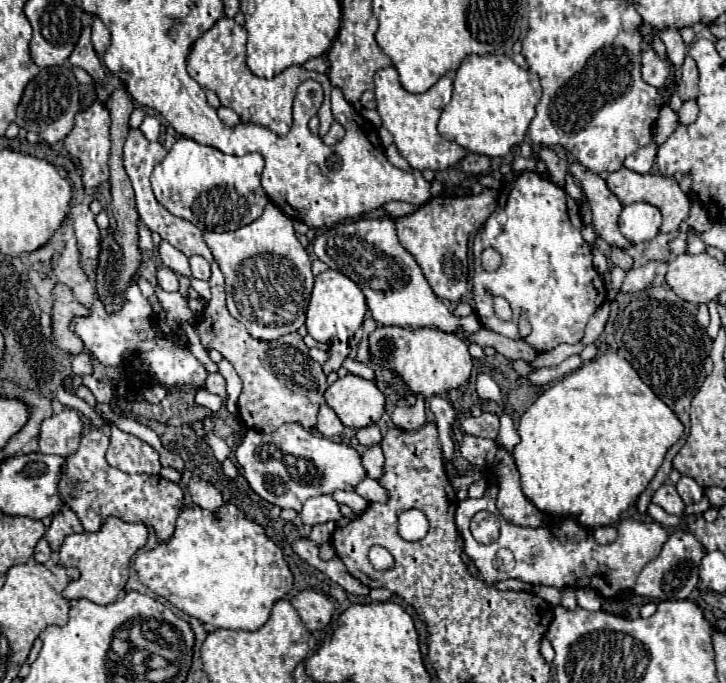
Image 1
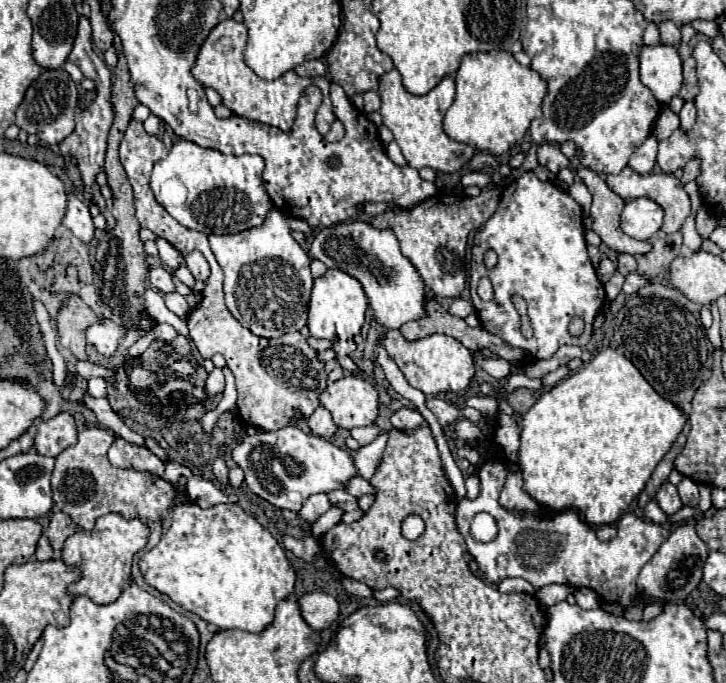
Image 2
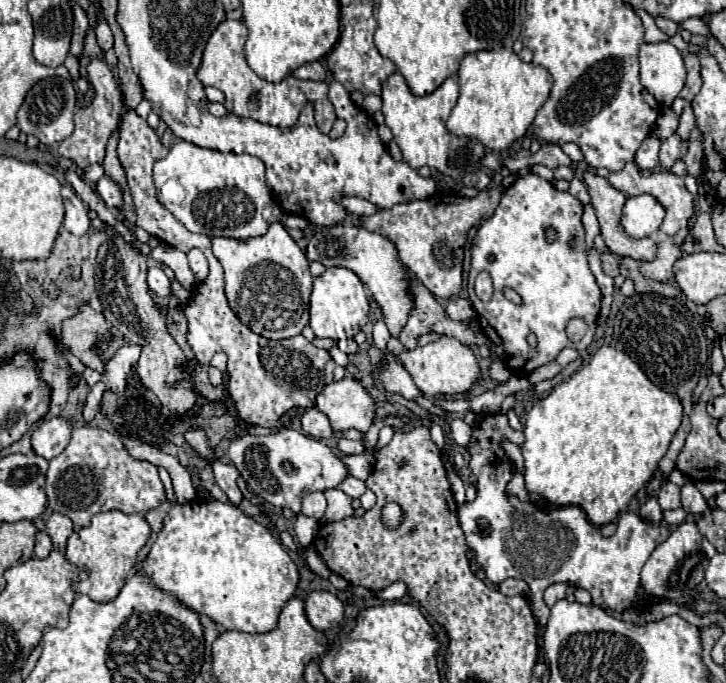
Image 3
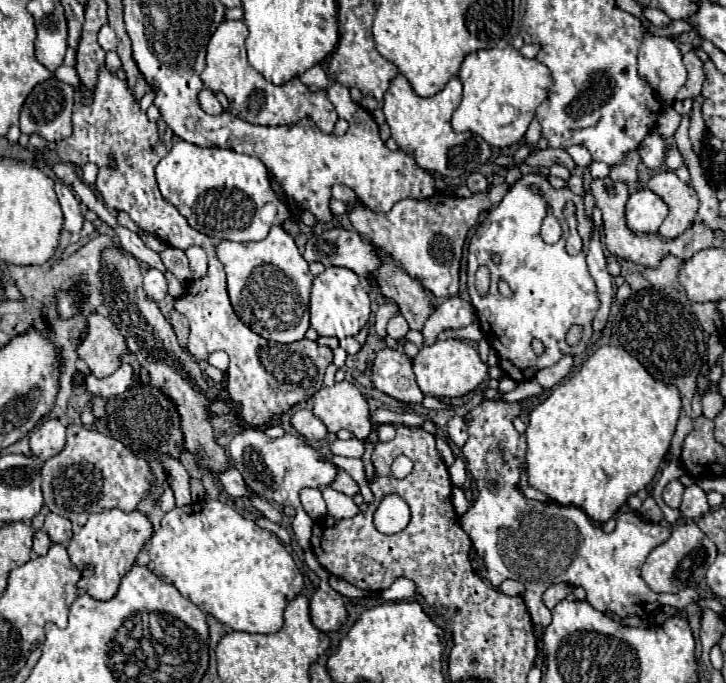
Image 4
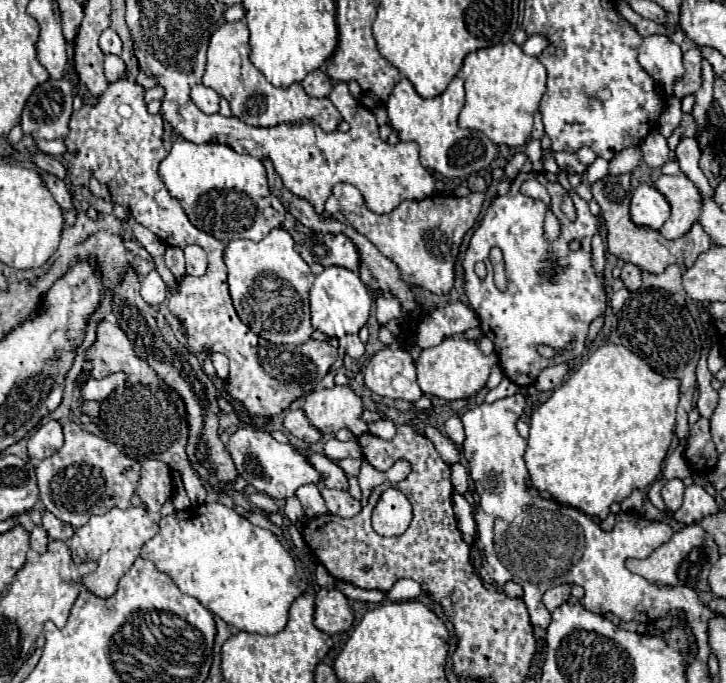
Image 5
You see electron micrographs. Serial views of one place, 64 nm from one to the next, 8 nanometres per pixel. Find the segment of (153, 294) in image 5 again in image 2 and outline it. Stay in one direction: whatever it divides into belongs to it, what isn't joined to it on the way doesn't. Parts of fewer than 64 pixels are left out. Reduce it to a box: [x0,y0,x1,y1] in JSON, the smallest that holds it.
[150,268,174,294]

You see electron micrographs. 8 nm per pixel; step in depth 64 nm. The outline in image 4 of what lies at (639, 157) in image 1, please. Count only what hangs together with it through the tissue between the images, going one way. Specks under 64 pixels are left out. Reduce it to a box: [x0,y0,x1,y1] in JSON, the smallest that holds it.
[638,130,666,170]

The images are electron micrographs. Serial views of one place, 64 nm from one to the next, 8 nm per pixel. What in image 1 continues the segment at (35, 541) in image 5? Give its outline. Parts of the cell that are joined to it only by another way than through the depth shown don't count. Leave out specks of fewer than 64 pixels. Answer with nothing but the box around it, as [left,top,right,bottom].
[34,538,52,564]

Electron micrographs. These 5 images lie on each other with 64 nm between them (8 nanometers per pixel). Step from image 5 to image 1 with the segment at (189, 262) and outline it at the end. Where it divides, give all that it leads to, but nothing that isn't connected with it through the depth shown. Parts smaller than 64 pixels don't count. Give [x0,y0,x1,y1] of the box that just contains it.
[190,256,210,280]

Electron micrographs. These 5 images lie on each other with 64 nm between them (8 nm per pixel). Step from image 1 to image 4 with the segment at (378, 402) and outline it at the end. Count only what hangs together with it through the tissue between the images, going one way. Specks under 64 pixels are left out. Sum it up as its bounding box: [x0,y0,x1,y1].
[312,382,372,440]

